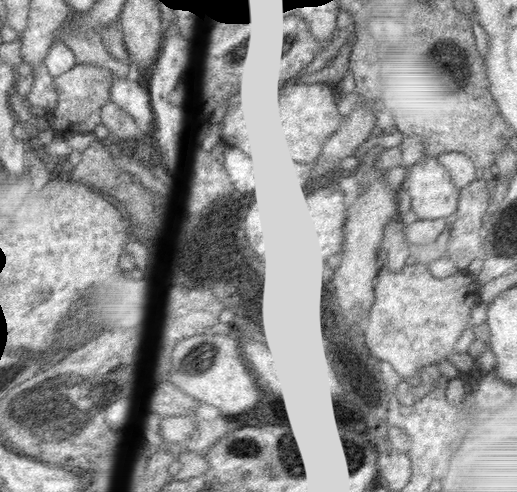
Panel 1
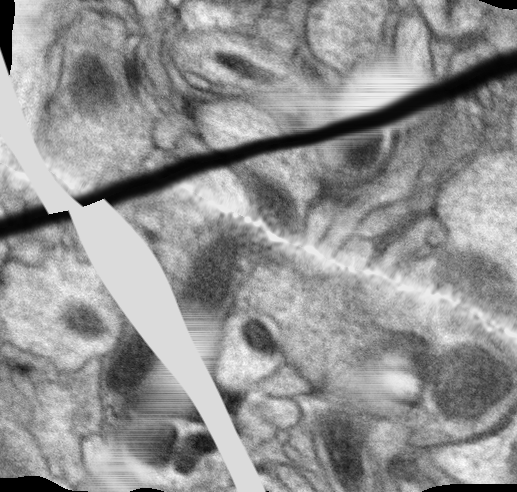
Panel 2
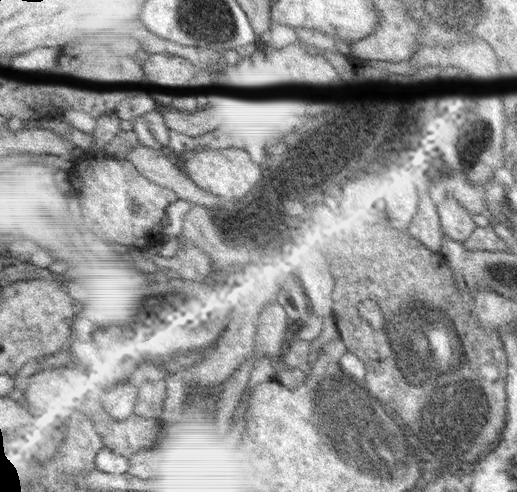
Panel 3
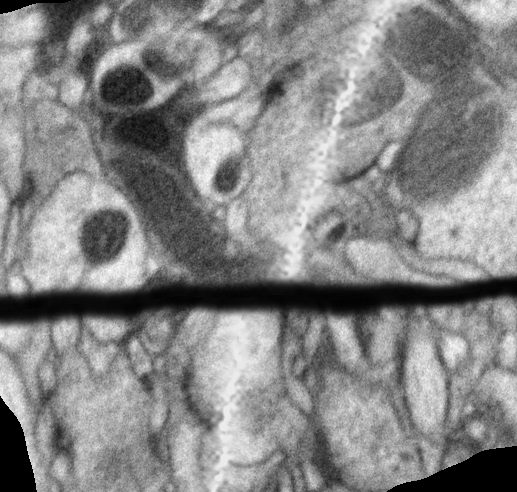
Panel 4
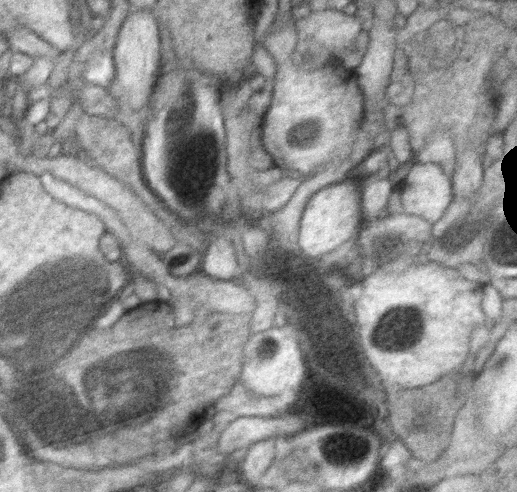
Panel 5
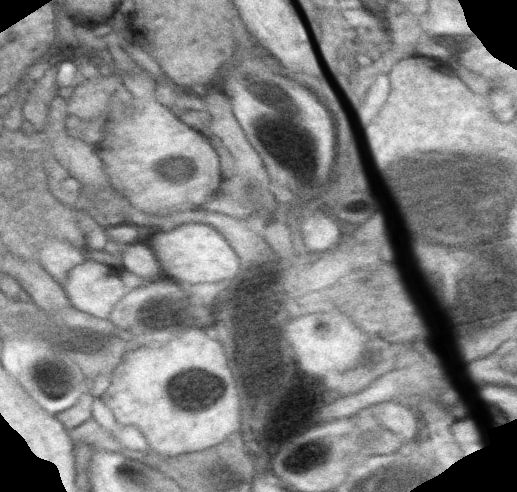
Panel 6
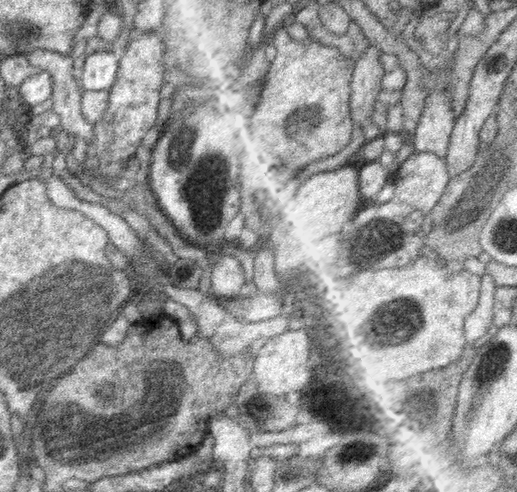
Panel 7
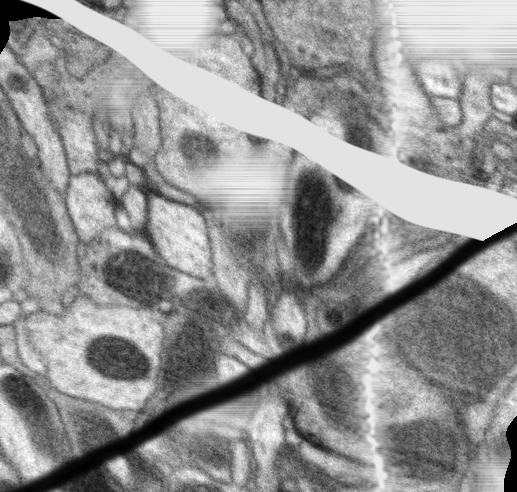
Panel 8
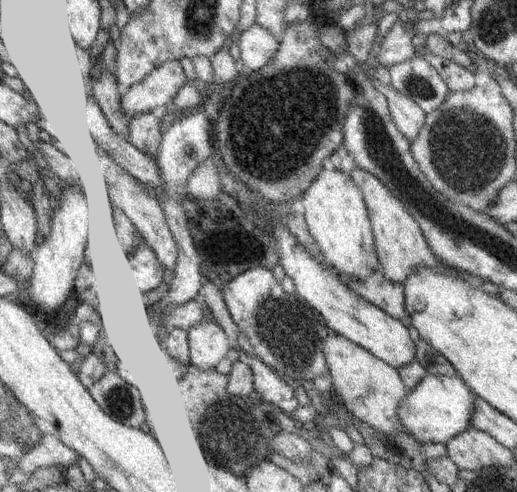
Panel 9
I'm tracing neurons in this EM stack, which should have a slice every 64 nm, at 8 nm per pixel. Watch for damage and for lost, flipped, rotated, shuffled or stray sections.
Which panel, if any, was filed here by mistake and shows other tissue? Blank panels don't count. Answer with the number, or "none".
9

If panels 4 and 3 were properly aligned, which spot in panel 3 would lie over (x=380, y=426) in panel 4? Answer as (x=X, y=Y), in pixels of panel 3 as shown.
(x=41, y=337)

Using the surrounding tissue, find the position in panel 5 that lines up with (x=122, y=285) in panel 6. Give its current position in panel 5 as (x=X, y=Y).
(x=402, y=203)

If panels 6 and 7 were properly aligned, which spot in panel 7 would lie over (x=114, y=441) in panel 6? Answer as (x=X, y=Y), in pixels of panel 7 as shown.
(x=491, y=319)

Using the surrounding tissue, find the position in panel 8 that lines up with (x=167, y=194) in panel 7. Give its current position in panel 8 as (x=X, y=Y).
(x=358, y=219)

